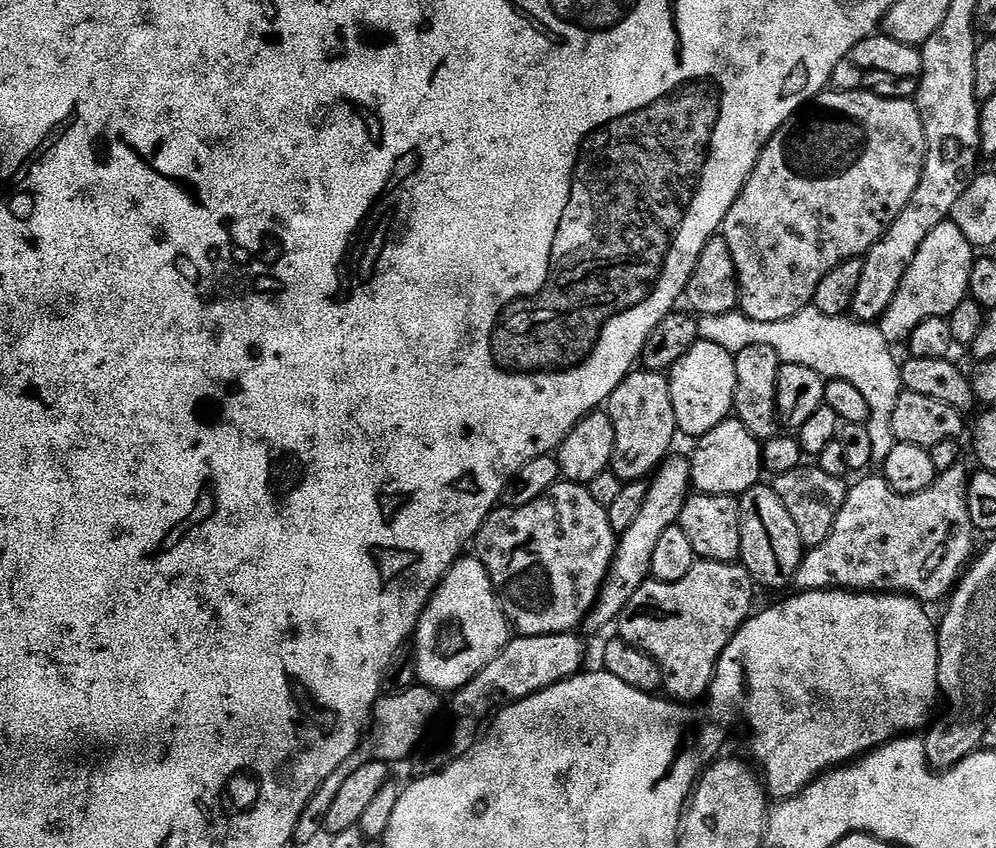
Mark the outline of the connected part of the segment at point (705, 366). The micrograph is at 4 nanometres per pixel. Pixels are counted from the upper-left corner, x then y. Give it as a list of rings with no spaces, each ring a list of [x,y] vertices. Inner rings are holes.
[[[697,340],[688,353],[667,373],[670,398],[674,402],[677,429],[691,438],[710,434],[714,426],[733,415],[732,399],[736,389],[736,358],[733,353],[714,346],[714,342]]]

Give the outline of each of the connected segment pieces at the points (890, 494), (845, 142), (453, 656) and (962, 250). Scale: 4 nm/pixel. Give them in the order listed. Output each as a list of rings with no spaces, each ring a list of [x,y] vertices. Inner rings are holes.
[[[963,463],[955,464],[950,470],[939,473],[929,488],[909,496],[900,496],[892,491],[883,475],[861,475],[857,479],[861,480],[849,487],[846,502],[842,502],[842,510],[838,510],[834,530],[830,530],[826,542],[805,551],[804,560],[796,571],[795,587],[802,592],[875,592],[903,594],[921,602],[943,601],[955,589],[974,554],[974,529],[968,509],[970,472],[964,467]]]
[[[825,90],[815,100],[805,104],[765,144],[754,170],[744,183],[744,189],[741,190],[734,206],[730,206],[724,219],[722,235],[726,246],[730,246],[730,254],[734,254],[734,266],[740,283],[739,311],[745,312],[758,322],[782,322],[798,314],[803,308],[809,307],[818,290],[818,282],[822,282],[822,278],[826,278],[830,270],[834,270],[847,260],[859,260],[867,256],[869,250],[890,230],[890,226],[894,226],[894,218],[898,218],[898,214],[906,210],[906,202],[914,198],[914,190],[918,190],[918,182],[922,182],[924,156],[927,153],[928,147],[922,118],[911,99],[898,100],[894,96],[863,90],[859,92]]]
[[[461,555],[440,579],[440,585],[416,623],[414,651],[419,683],[441,694],[451,694],[466,686],[474,674],[483,670],[507,646],[509,639],[508,618],[490,582],[486,566],[482,566],[475,555]]]
[[[951,220],[939,223],[922,242],[914,260],[899,283],[898,293],[891,306],[878,321],[882,336],[893,346],[907,343],[915,326],[927,318],[948,318],[968,297],[970,270],[976,250],[956,223]]]

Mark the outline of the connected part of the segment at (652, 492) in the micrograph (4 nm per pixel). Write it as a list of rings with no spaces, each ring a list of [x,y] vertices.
[[[669,455],[668,459],[656,469],[648,484],[646,502],[642,502],[642,510],[630,530],[619,533],[616,553],[612,564],[608,568],[608,576],[600,588],[600,596],[591,612],[588,614],[586,628],[596,632],[607,624],[615,625],[619,621],[622,610],[630,598],[652,575],[652,563],[654,562],[654,549],[658,538],[662,538],[663,532],[670,530],[670,526],[678,523],[682,514],[682,506],[688,501],[693,491],[691,466],[692,461],[687,455]]]

